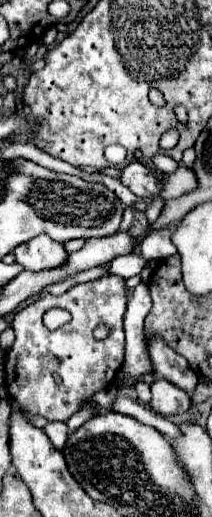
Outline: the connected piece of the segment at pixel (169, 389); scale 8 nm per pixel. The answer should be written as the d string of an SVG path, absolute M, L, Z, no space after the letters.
M157 377L155 383L151 385L151 409L163 417L171 417L171 415L181 415L191 407L191 399L187 397L187 393L183 393L179 387L175 387L173 383Z

